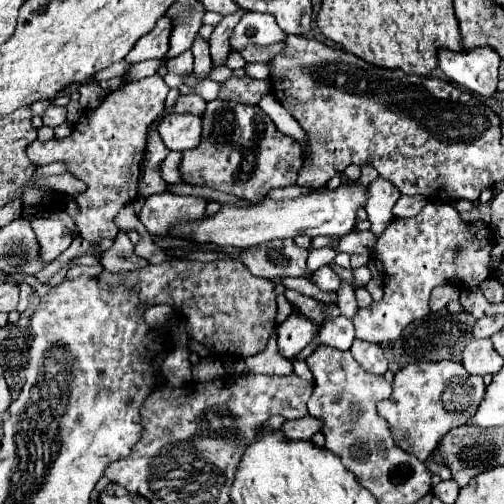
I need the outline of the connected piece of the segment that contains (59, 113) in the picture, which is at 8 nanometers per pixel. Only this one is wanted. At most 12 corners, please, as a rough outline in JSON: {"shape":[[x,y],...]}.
{"shape":[[51,104],[43,112],[43,124],[49,128],[65,122],[67,110]]}

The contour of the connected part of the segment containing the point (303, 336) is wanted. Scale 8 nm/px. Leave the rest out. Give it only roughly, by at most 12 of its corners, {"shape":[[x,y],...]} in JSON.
{"shape":[[291,314],[277,330],[281,356],[295,358],[315,326]]}

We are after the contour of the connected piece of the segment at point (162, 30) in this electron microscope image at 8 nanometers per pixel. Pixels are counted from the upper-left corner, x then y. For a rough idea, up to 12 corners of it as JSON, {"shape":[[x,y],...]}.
{"shape":[[159,18],[127,54],[137,64],[165,58],[169,50],[171,22]]}

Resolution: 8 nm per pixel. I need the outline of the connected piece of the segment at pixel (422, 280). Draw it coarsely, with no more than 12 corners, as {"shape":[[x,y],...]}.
{"shape":[[449,204],[393,218],[371,250],[381,302],[359,340],[391,342],[429,314],[435,286],[479,286],[493,232]]}

